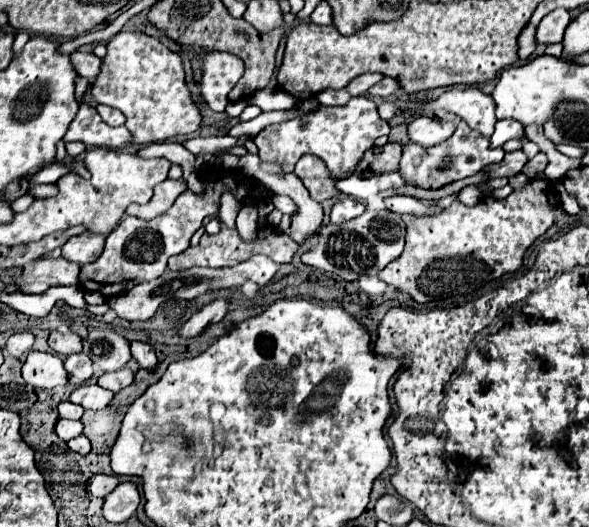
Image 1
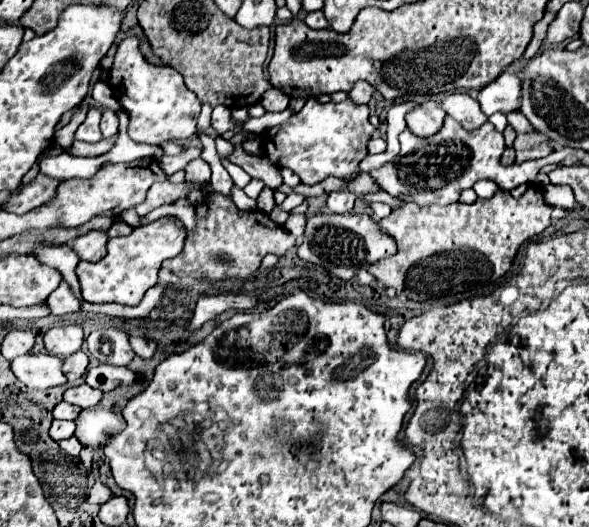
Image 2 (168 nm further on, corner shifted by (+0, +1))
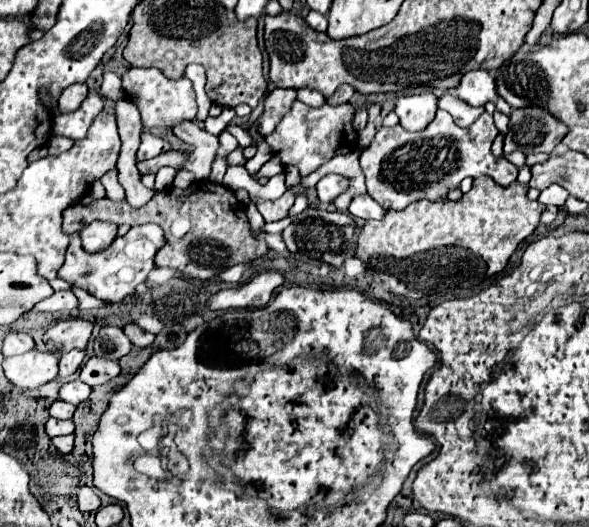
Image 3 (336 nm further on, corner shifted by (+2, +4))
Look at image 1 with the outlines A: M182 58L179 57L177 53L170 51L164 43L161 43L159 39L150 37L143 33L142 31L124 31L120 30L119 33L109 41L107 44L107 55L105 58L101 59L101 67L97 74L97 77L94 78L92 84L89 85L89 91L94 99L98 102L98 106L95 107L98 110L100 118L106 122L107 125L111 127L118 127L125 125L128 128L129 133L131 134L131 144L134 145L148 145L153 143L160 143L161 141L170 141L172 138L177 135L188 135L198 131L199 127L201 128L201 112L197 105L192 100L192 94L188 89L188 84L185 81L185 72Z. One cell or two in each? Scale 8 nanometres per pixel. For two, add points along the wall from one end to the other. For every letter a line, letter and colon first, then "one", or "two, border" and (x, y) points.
A: two, border (99, 104), (108, 104), (117, 108), (124, 115), (125, 124)

